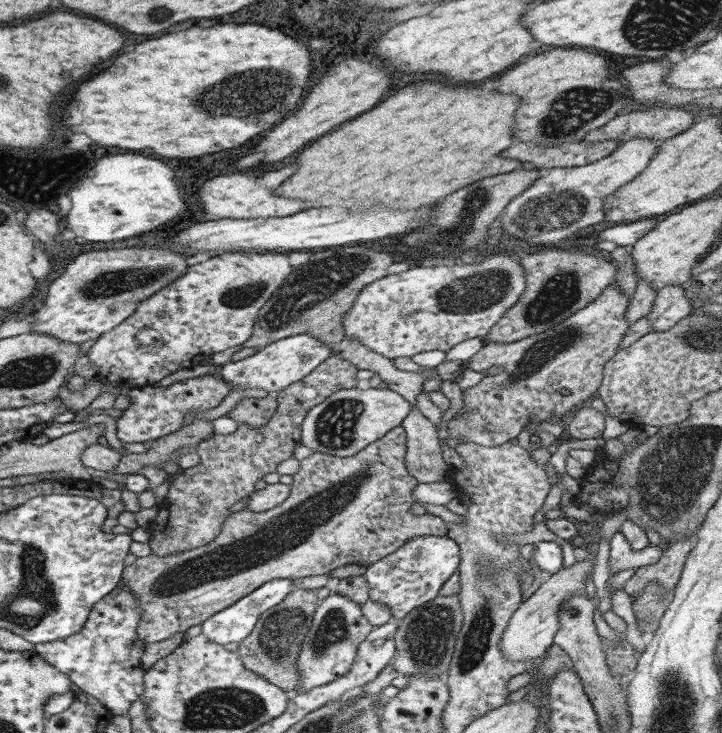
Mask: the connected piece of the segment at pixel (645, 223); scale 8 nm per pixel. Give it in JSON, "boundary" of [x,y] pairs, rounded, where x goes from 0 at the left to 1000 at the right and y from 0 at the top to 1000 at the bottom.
{"boundary":[[[904,295],[903,297],[888,297],[878,303],[827,312],[825,329],[850,330],[855,337],[868,338],[878,334],[889,322],[895,322],[916,300],[917,295]]]}

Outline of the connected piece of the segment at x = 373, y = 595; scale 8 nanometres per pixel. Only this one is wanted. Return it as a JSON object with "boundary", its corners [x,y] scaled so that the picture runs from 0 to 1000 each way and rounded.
{"boundary":[[[619,729],[615,731],[575,731],[548,753],[508,771],[503,787],[511,802],[511,816],[533,824],[543,840],[555,847],[572,829],[602,817],[612,798],[636,778],[636,742]]]}

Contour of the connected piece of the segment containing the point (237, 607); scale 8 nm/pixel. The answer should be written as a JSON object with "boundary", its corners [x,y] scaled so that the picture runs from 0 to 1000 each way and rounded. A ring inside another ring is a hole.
{"boundary":[[[382,790],[367,794],[363,799],[353,802],[343,813],[330,817],[321,827],[306,832],[302,838],[285,844],[280,851],[280,865],[302,879],[310,880],[316,876],[337,874],[355,854],[359,840],[373,829],[382,827],[409,799],[403,790]]]}

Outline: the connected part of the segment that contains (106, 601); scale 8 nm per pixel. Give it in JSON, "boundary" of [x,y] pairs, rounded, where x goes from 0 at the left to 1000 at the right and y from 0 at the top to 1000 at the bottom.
{"boundary":[[[168,791],[130,824],[115,857],[104,866],[51,879],[47,887],[66,906],[93,920],[112,943],[134,952],[157,977],[172,977],[199,944],[201,913],[195,898],[201,876],[190,866],[197,839],[198,832],[190,813]]]}

